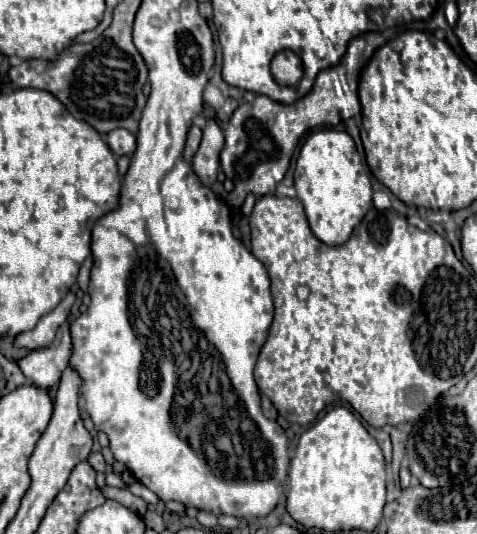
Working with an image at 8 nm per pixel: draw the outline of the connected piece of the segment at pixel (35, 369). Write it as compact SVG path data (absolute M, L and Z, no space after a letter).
M65 322L53 340L53 344L45 348L31 350L25 358L21 358L17 364L25 378L39 386L39 388L51 388L59 382L63 370L69 366L71 358L71 324Z

